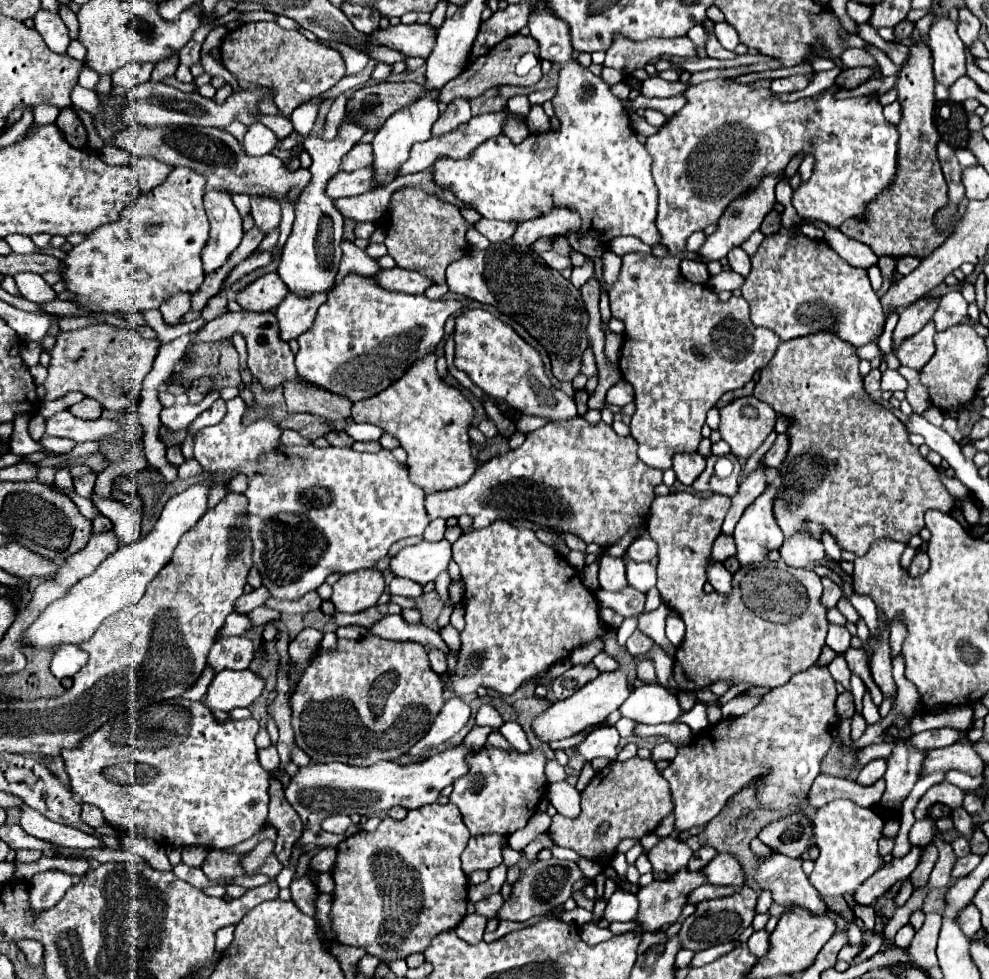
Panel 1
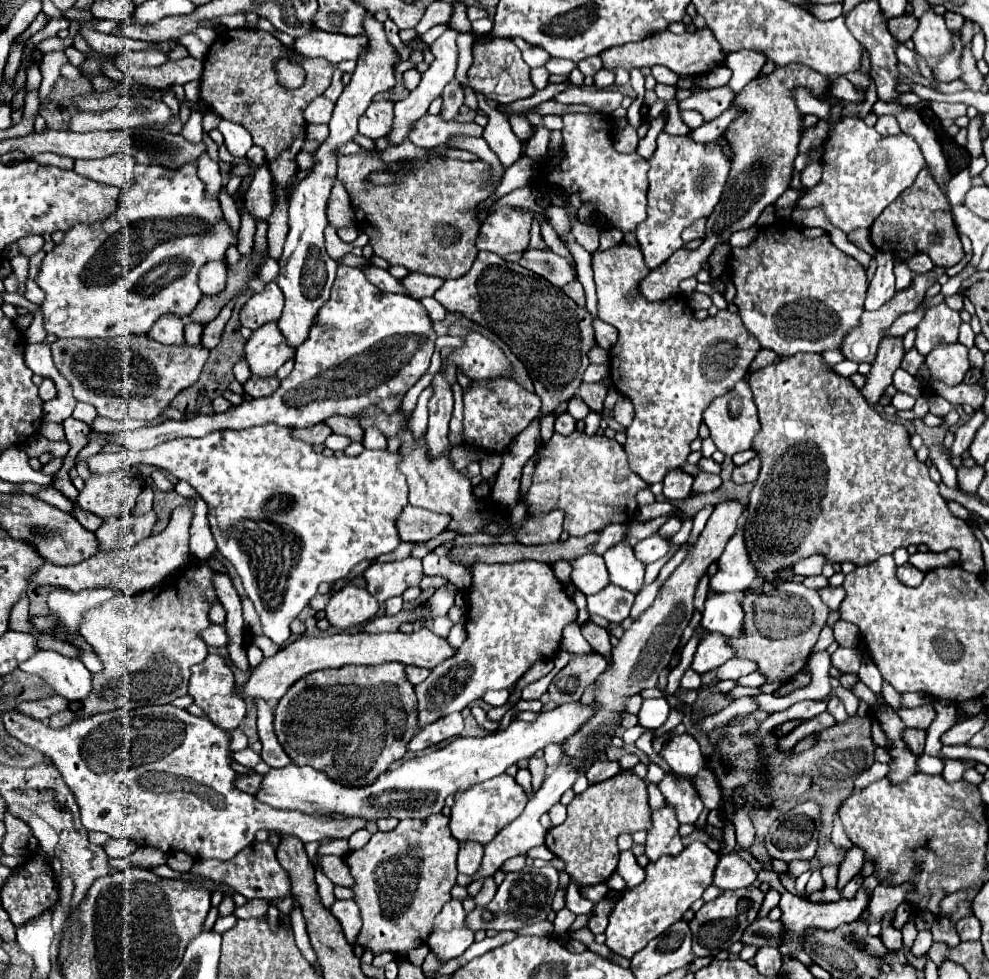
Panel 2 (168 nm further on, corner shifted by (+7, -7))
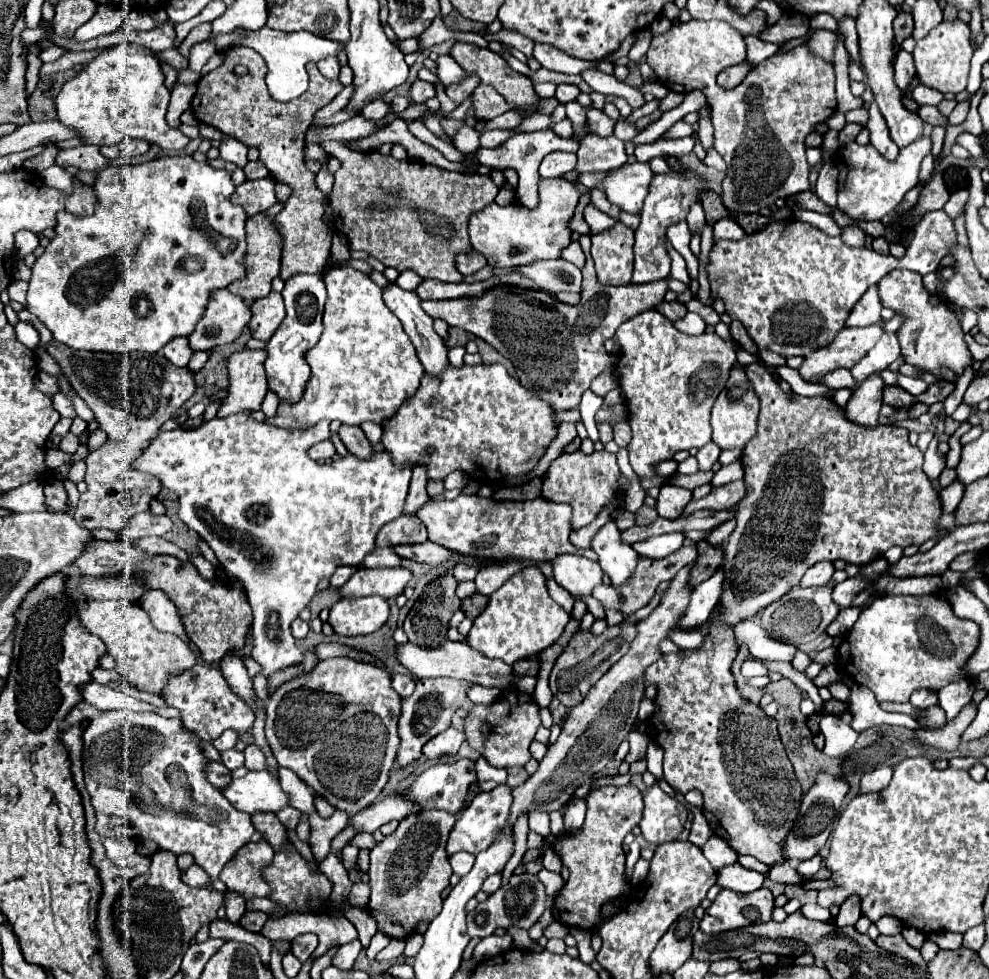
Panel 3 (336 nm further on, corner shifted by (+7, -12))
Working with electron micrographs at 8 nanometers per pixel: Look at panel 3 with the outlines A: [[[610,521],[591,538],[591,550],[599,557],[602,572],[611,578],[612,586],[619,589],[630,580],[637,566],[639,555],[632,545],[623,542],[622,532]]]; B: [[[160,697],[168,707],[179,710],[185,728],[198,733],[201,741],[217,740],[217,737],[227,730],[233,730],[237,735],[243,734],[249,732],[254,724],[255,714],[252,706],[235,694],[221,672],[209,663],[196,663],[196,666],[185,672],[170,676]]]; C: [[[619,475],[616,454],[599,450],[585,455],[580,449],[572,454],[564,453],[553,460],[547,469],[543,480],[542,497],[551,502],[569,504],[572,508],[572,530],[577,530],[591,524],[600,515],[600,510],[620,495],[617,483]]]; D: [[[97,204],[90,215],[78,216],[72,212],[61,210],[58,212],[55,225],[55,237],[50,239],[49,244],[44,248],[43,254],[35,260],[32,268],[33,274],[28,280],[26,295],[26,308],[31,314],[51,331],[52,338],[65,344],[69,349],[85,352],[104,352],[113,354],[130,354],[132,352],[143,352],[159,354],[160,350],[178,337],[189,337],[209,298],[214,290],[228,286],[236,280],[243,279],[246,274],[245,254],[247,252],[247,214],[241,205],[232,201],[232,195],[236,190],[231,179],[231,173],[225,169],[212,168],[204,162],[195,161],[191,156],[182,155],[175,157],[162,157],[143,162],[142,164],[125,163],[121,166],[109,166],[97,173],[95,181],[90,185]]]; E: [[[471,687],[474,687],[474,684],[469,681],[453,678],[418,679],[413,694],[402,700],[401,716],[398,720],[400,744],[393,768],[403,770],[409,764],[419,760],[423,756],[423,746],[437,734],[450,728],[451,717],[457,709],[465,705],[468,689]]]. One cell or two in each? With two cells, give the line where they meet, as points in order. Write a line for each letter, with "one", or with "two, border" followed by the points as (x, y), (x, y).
A: one
B: one
C: one
D: one
E: one

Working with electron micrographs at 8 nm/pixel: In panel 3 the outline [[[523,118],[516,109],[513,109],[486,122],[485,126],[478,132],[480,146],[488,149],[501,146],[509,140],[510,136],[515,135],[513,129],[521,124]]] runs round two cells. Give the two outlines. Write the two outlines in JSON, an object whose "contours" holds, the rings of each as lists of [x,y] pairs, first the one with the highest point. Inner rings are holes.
{"contours":[[[[516,109],[510,110],[509,112],[505,112],[505,114],[486,122],[485,126],[483,126],[478,133],[482,135],[484,132],[494,129],[513,130],[521,124],[523,118],[524,117],[522,117]]],[[[490,130],[480,135],[480,143],[483,148],[497,148],[509,140],[510,136],[514,136],[513,130]]]]}

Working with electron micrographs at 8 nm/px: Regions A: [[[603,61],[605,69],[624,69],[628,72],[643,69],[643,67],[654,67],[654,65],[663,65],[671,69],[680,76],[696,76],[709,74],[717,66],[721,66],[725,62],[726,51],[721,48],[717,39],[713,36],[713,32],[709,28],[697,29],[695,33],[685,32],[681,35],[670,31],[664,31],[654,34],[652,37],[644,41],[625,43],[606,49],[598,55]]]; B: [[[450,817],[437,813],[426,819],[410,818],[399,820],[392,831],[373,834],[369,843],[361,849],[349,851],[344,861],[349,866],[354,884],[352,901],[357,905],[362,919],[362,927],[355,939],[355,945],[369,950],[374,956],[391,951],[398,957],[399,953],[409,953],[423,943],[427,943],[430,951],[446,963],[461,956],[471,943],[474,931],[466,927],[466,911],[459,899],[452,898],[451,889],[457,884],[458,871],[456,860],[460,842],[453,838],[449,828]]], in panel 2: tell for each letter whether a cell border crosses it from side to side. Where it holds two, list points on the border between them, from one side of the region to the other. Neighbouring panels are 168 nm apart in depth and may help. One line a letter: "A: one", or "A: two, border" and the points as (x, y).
A: one
B: two, border (452, 899), (434, 917), (432, 931), (427, 941)

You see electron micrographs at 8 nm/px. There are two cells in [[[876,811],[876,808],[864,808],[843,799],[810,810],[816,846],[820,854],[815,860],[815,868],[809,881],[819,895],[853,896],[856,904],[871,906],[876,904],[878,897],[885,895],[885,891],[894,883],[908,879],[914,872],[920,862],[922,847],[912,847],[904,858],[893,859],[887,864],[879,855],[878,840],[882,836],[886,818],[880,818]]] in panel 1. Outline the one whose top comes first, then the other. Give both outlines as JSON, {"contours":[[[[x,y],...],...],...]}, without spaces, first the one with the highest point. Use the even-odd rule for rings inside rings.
{"contours":[[[[843,799],[810,810],[820,854],[815,860],[809,881],[819,895],[853,896],[857,888],[884,865],[885,862],[878,853],[878,840],[882,836],[886,818],[880,818],[876,811],[876,808],[864,808]]],[[[912,847],[910,853],[904,858],[893,859],[890,863],[884,863],[874,875],[865,880],[853,894],[854,902],[860,906],[876,904],[878,897],[885,895],[894,883],[908,879],[920,862],[922,847]]]]}

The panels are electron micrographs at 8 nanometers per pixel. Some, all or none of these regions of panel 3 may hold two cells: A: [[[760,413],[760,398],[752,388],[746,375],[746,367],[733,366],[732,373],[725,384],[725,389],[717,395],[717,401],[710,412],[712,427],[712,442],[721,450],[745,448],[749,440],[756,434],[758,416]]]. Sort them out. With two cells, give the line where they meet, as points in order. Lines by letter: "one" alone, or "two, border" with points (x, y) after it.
A: one

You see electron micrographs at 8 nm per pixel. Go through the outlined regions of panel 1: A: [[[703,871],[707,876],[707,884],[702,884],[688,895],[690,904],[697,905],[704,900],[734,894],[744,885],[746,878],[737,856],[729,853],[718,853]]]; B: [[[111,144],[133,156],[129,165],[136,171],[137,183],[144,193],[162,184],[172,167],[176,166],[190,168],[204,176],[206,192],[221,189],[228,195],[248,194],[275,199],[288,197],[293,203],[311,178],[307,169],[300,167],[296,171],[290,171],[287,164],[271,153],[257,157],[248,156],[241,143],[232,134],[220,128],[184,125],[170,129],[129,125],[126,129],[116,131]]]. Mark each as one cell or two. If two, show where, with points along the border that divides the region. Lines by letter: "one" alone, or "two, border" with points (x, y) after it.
A: two, border (707, 884), (714, 883), (716, 885), (735, 885), (739, 887)
B: two, border (133, 157), (135, 155), (149, 155), (173, 166)

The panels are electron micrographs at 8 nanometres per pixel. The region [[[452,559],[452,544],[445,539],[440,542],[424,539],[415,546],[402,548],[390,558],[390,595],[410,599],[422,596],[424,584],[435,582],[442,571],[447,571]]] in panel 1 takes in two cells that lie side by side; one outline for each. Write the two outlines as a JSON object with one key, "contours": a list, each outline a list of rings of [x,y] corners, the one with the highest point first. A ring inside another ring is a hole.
{"contours":[[[[424,539],[392,556],[389,569],[392,577],[406,578],[424,586],[435,582],[442,571],[447,571],[452,559],[452,544],[448,540],[429,542]]],[[[392,577],[389,581],[390,595],[408,597],[410,599],[422,596],[423,591],[421,584],[408,580],[406,578]]]]}

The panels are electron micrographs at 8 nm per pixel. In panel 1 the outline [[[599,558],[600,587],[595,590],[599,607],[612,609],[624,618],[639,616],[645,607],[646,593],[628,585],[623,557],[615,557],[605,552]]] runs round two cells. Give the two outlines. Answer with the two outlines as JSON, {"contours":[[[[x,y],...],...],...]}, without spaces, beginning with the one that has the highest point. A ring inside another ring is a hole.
{"contours":[[[[605,552],[599,558],[599,588],[609,590],[610,592],[619,592],[621,588],[628,586],[623,557],[615,557]]],[[[625,586],[619,592],[610,592],[599,588],[595,590],[599,607],[612,609],[622,617],[639,616],[645,607],[646,593],[639,592],[633,586]]]]}

